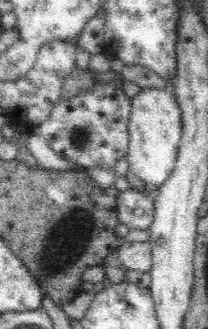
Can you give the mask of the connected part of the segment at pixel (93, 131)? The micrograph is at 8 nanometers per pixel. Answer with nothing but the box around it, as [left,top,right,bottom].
[37,82,130,168]

